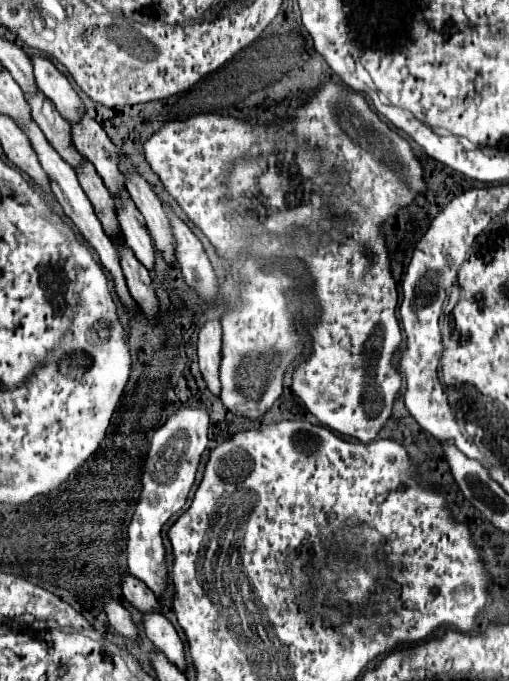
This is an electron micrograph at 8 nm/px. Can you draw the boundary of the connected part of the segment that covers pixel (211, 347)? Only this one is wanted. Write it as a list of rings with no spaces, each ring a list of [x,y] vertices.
[[[208,319],[200,333],[198,333],[198,363],[202,377],[208,389],[218,395],[220,381],[218,381],[218,365],[220,365],[220,349],[222,349],[222,329],[218,319]]]

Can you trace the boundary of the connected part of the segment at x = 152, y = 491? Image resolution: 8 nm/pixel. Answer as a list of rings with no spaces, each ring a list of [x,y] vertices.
[[[182,405],[168,421],[156,429],[142,473],[142,493],[128,525],[128,571],[142,579],[156,595],[166,589],[166,551],[162,543],[162,525],[184,507],[188,491],[194,483],[194,475],[200,463],[200,455],[208,445],[210,417],[204,407]]]

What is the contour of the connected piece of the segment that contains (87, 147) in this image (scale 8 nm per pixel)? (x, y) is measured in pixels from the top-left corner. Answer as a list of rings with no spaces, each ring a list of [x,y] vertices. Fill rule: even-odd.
[[[86,113],[80,115],[78,123],[70,123],[72,143],[84,155],[92,161],[98,175],[102,177],[108,191],[118,191],[118,187],[124,187],[122,173],[118,171],[118,149],[108,139],[104,129]]]

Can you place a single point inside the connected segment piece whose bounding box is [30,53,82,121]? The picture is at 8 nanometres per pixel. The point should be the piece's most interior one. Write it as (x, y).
(50, 81)

